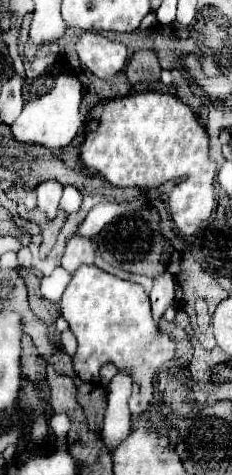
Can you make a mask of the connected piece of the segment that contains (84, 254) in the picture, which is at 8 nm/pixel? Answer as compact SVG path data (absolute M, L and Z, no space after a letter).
M76 231L70 233L66 245L64 245L64 253L62 253L62 267L70 273L76 271L78 265L82 263L94 263L96 259L96 243L92 237L82 237Z

